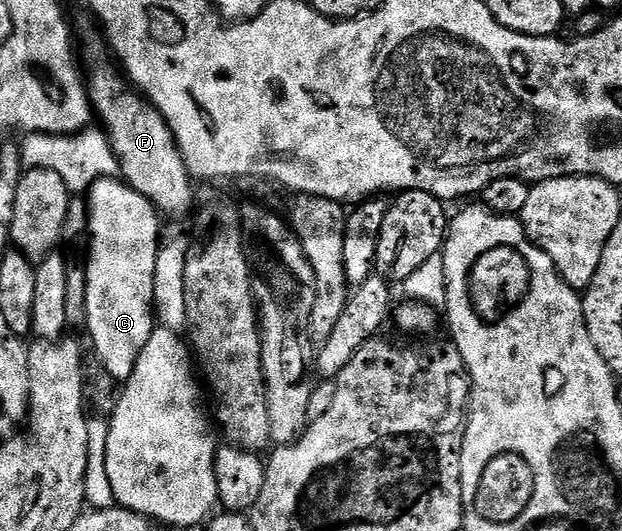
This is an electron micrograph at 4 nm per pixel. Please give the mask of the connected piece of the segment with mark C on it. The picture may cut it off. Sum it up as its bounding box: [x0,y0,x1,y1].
[86,178,160,381]

